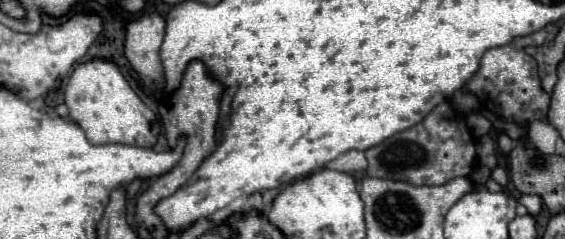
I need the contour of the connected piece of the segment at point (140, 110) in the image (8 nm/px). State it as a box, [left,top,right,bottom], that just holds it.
[64,58,157,148]

